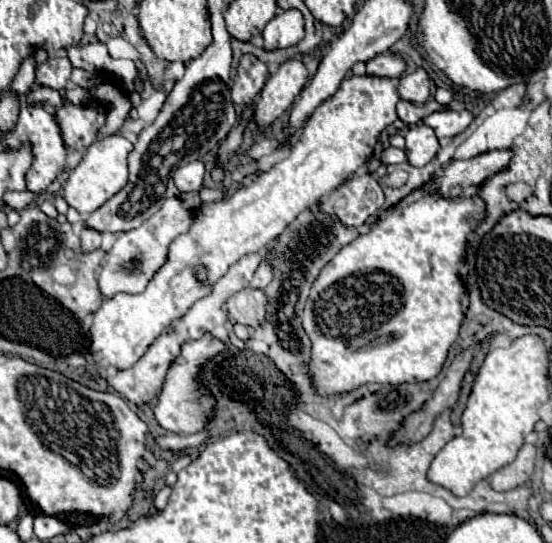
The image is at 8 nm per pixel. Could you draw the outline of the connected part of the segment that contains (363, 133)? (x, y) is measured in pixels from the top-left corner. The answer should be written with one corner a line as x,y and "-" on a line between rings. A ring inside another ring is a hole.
348,76
340,82
340,88
324,100
314,114
304,124
300,136
296,138
290,154
274,164
270,170
262,172
256,180
252,180
248,186
240,188
234,196
230,196
224,202
210,202
204,204
196,214
194,222
188,232
180,234
168,248
168,256
164,266
154,274
154,278
148,282
146,290
140,294
116,294
114,298
108,298
102,302
102,306
94,312
94,324
90,328
90,356
100,366
116,366
116,368
128,368
136,364
146,348
176,320
180,320
190,306
208,296
212,286
228,272
232,262
238,262
246,254
254,254
260,250
260,246
268,246
274,242
274,238
306,208
312,208
318,204
322,196
332,192
336,186
348,180
350,174
354,174
360,166
364,166
366,158
372,156
376,138
382,134
386,126
390,126
396,120
396,104
398,104
398,78
380,78
380,76
-
198,268
206,268
206,280
198,278

